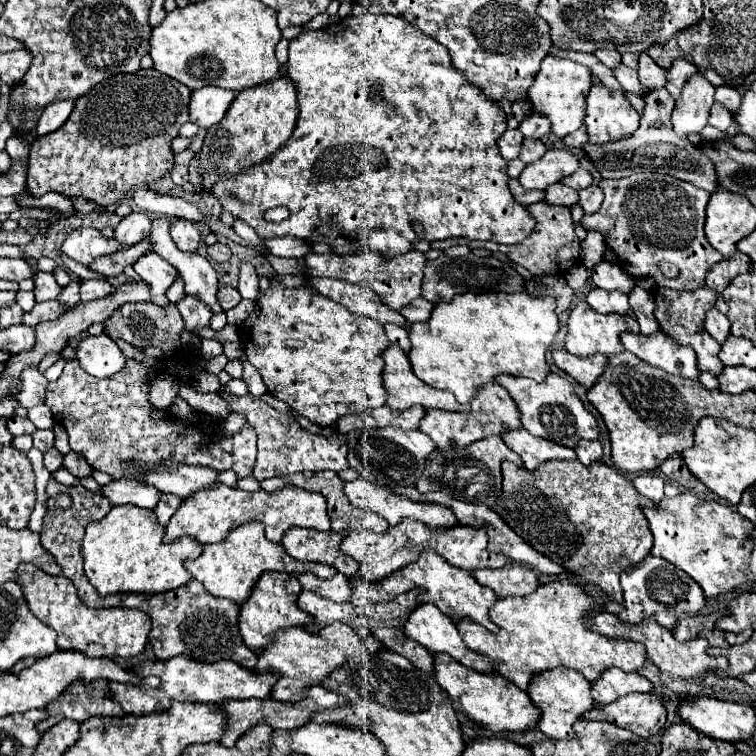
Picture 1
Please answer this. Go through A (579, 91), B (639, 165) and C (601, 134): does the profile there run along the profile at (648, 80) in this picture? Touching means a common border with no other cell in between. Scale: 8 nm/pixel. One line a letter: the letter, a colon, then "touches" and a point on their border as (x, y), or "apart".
A: apart
B: touches (653, 90)
C: apart

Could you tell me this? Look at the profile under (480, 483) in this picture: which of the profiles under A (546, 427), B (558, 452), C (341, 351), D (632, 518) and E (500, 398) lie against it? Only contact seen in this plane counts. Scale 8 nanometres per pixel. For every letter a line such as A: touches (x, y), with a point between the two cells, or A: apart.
A: apart
B: touches (510, 449)
C: apart
D: touches (502, 476)
E: touches (468, 444)

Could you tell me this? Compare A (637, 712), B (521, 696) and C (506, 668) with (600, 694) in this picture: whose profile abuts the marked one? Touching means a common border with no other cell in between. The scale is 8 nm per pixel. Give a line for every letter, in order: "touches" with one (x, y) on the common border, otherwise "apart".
A: touches (623, 696)
B: apart
C: touches (613, 666)

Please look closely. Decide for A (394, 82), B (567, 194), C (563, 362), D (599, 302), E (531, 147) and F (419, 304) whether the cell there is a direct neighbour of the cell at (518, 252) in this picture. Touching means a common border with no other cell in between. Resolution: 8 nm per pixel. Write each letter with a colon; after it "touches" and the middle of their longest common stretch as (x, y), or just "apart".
A: touches (491, 240)
B: touches (555, 205)
C: apart
D: apart
E: apart
F: apart

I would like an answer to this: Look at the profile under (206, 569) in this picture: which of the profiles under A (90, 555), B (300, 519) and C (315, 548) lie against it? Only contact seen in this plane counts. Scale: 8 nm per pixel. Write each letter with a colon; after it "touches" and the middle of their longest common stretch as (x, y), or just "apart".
A: touches (191, 558)
B: touches (243, 524)
C: touches (304, 560)

